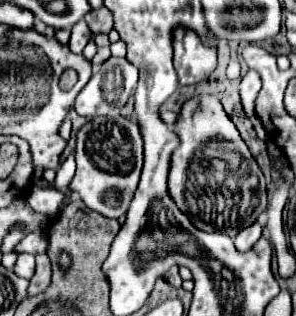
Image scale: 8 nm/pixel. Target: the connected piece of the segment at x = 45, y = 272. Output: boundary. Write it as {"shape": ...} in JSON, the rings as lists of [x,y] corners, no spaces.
{"shape":[[[39,254],[37,256],[37,268],[35,268],[35,274],[29,282],[29,296],[35,296],[39,292],[43,292],[47,286],[49,286],[49,280],[51,280],[51,266],[49,266],[49,258],[47,254]]]}

